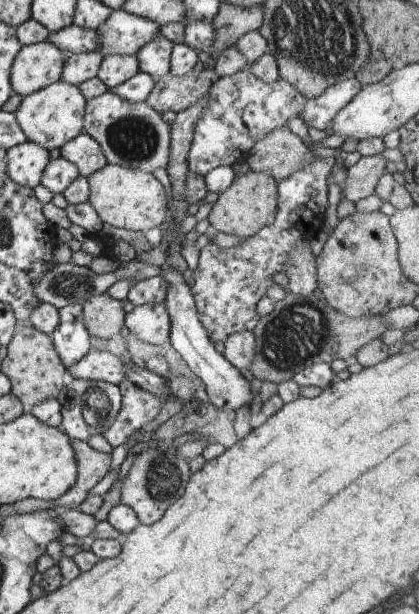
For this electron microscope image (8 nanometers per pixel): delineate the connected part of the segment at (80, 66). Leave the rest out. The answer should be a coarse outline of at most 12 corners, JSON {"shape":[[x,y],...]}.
{"shape":[[99,51],[72,53],[60,80],[79,86],[97,77]]}

